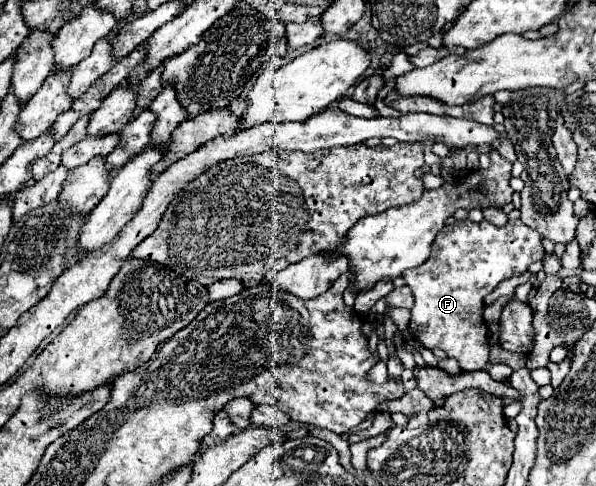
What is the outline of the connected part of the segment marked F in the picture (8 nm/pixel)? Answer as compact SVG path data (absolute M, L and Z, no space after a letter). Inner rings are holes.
M465 219L443 227L431 245L427 263L403 275L415 297L409 323L413 337L427 349L443 349L447 357L457 359L463 371L485 371L489 339L483 321L483 299L501 281L521 275L533 261L541 261L543 253L541 235L519 219L507 221L503 227L495 227L485 219L481 223Z

